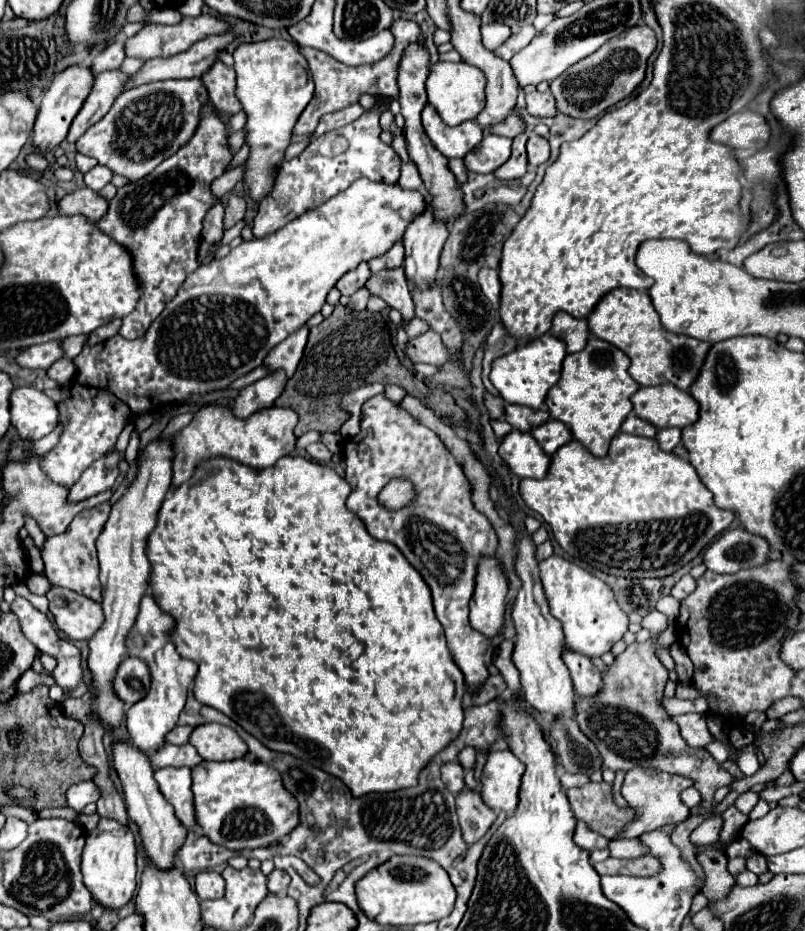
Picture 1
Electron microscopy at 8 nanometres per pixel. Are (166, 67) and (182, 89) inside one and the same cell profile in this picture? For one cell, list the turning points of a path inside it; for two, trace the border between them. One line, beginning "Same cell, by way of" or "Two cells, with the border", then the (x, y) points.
Two cells, with the border (125, 89), (131, 89), (137, 86), (142, 86), (143, 84), (158, 82), (161, 80), (189, 78), (201, 79)

